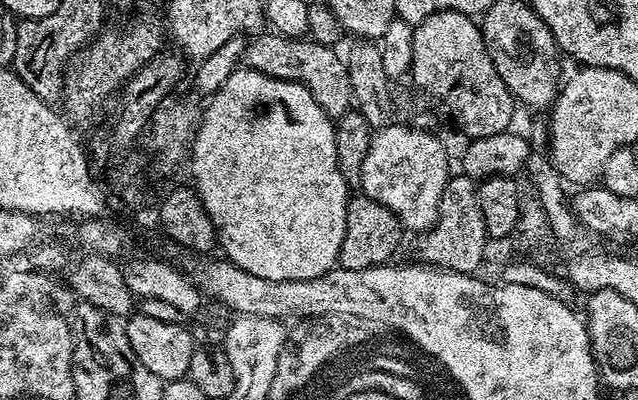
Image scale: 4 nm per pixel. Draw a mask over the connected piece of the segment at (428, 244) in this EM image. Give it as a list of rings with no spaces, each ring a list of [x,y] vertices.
[[[464,173],[450,174],[443,189],[442,201],[438,207],[438,219],[432,228],[418,234],[417,255],[420,262],[431,267],[442,267],[448,271],[458,271],[464,275],[480,272],[485,259],[485,221],[483,209],[479,207],[477,183]]]

